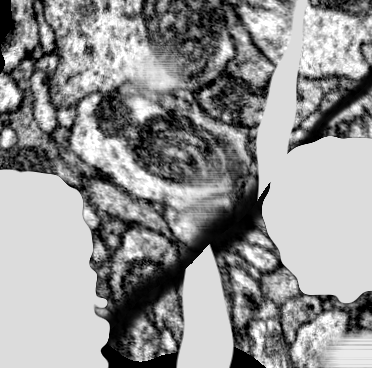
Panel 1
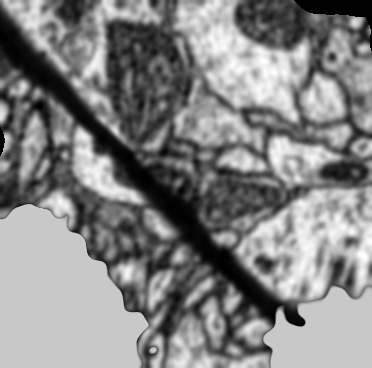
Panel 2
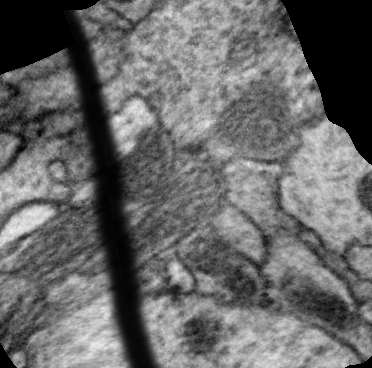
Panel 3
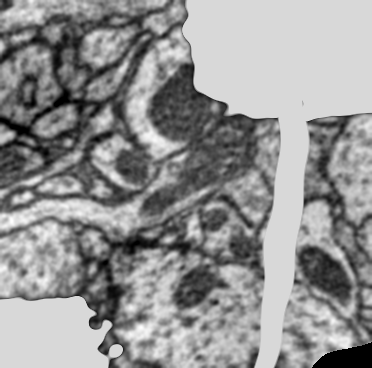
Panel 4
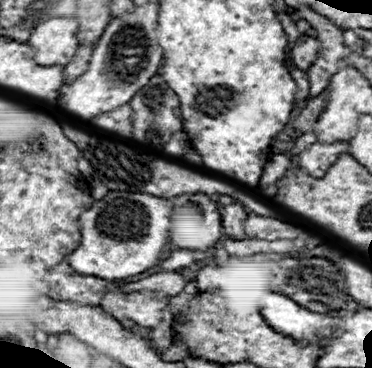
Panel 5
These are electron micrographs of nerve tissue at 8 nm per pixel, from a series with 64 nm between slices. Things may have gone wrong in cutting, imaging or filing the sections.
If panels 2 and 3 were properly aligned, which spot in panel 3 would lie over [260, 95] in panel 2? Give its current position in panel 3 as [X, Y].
[319, 225]

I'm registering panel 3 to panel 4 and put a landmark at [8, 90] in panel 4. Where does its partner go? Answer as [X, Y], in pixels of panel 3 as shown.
[35, 176]

